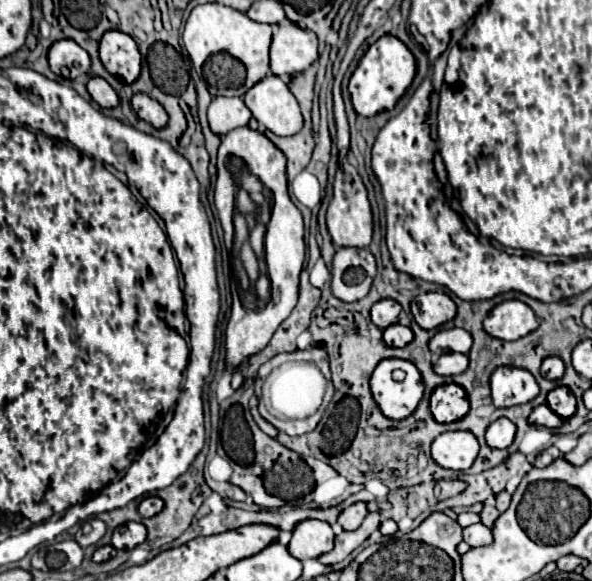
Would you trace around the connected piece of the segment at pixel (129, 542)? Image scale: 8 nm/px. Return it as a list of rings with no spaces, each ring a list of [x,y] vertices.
[[[129,521],[113,531],[113,547],[115,549],[133,549],[141,545],[147,537],[147,529],[143,523]]]

